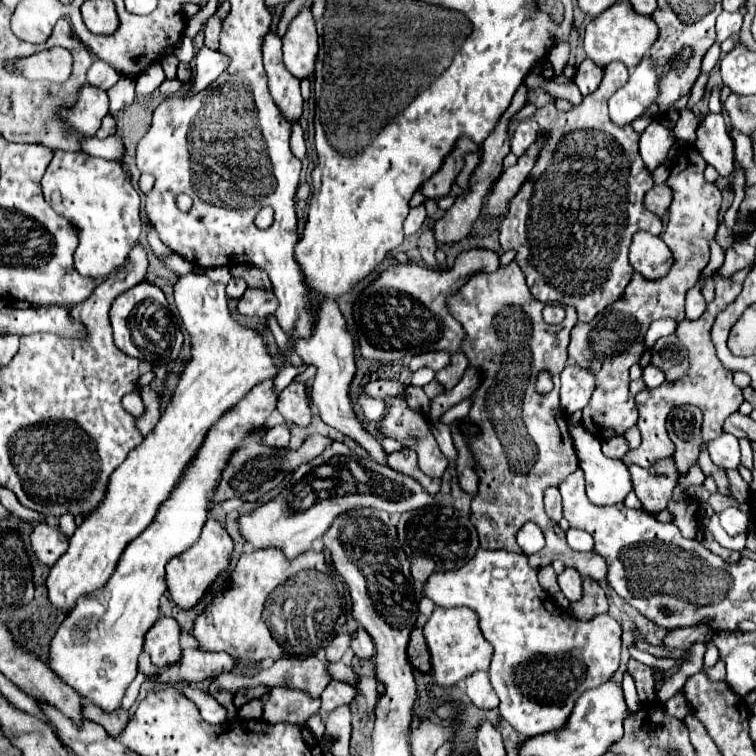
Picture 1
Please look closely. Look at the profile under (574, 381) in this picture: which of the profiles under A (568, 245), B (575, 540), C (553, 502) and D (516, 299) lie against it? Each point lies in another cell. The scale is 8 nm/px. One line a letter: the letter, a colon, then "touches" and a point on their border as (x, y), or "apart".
A: apart
B: apart
C: apart
D: touches (560, 389)

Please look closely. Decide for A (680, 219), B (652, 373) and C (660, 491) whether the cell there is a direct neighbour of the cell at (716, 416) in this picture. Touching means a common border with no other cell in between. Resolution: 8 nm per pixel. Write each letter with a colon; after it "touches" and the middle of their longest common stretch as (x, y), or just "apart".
A: touches (637, 410)
B: touches (655, 387)
C: touches (650, 465)

